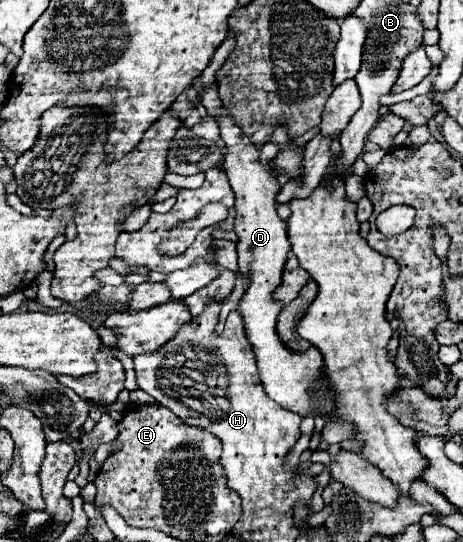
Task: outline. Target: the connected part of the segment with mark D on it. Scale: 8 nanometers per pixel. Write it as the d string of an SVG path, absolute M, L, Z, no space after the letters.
M221 107L221 111L215 115L215 121L221 131L221 139L227 147L227 155L223 161L223 171L229 177L231 189L235 191L235 233L239 237L237 253L239 253L239 269L243 273L251 275L251 285L247 293L241 299L241 315L245 323L247 339L253 345L259 375L265 387L265 393L285 409L305 417L315 413L331 413L335 403L331 397L331 391L327 389L327 381L321 373L321 353L319 351L305 351L305 353L291 353L281 341L275 331L277 315L281 311L281 303L273 299L275 289L281 283L283 265L287 261L287 253L291 251L285 221L277 215L275 209L275 195L279 193L277 183L277 171L273 165L263 165L259 159L259 149L253 145L253 141L243 135L239 125L229 119L229 109Z

